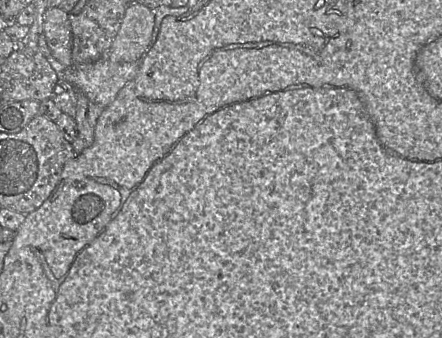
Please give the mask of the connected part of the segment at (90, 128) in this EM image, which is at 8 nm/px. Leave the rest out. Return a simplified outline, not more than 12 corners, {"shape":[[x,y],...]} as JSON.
{"shape":[[77,92],[76,155],[92,144],[103,108]]}

